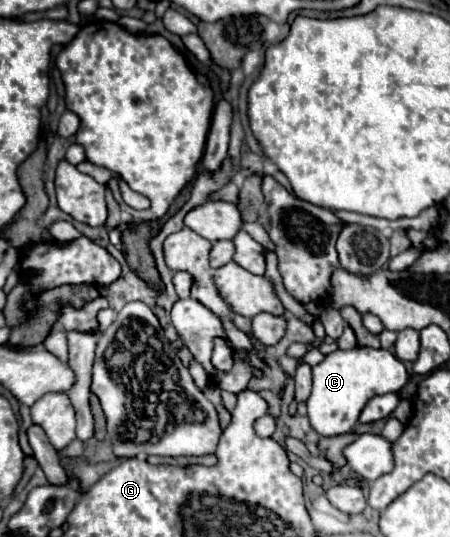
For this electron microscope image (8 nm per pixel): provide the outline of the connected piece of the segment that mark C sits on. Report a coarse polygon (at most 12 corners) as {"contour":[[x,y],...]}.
{"contour":[[336,350],[312,368],[306,400],[320,436],[356,426],[370,398],[408,372],[392,352]]}

